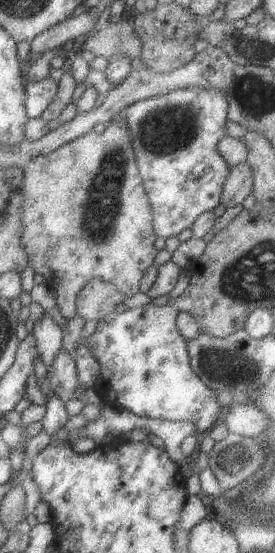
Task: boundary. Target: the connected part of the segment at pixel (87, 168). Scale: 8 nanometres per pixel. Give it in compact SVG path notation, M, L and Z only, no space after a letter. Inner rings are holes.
M117 116L111 124L107 125L106 130L101 135L91 131L85 136L76 138L60 146L57 150L49 154L33 158L33 160L28 162L22 169L25 173L25 178L23 179L24 197L22 202L22 215L24 229L22 232L22 241L27 254L30 256L29 265L31 268L33 268L35 272L43 272L43 274L47 276L49 284L53 284L56 304L62 316L67 320L75 318L77 311L74 307L77 304L79 293L84 289L84 286L89 284L93 279L106 280L107 282L116 284L119 290L125 293L128 298L135 296L135 294L141 290L141 280L143 280L147 268L154 265L153 262L155 262L155 256L157 256L158 252L157 248L155 248L158 234L156 233L154 225L154 206L151 204L150 196L146 191L145 181L141 178L141 172L139 172L139 166L137 166L134 146L132 145L132 133L128 129L126 117Z

